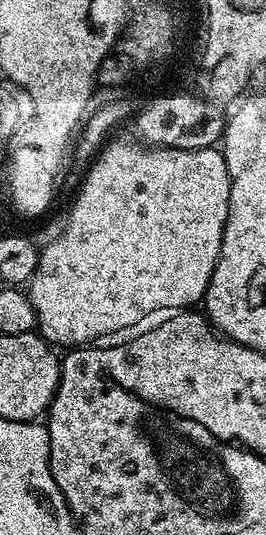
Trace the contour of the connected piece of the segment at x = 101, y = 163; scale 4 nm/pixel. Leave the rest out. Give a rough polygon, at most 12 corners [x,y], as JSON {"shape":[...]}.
{"shape":[[109,139],[27,285],[60,347],[204,298],[220,148]]}

